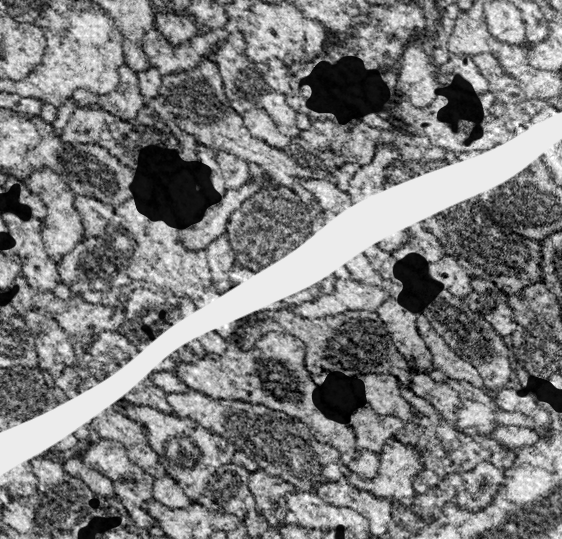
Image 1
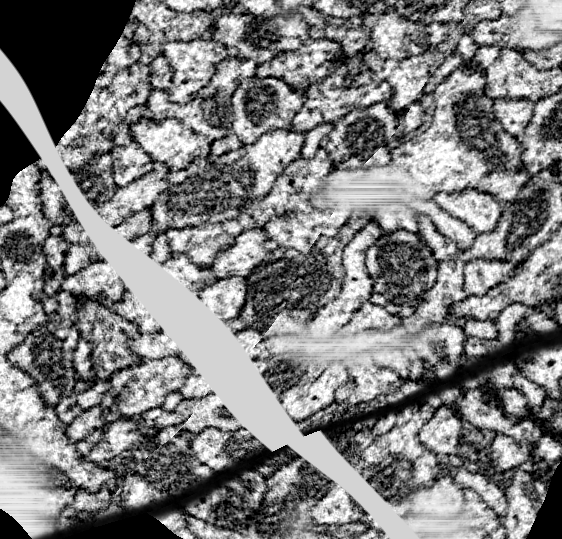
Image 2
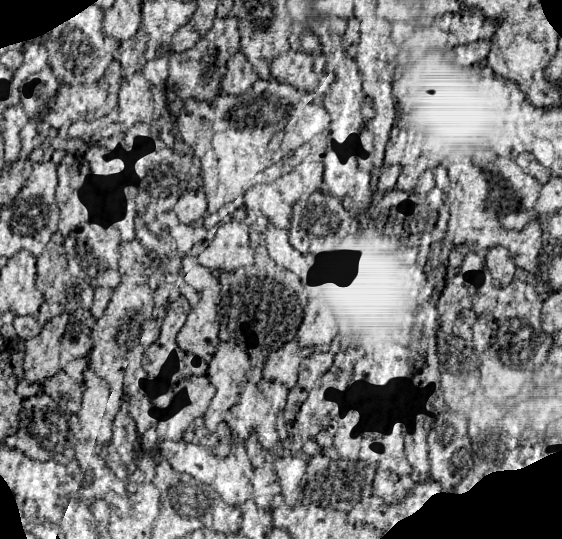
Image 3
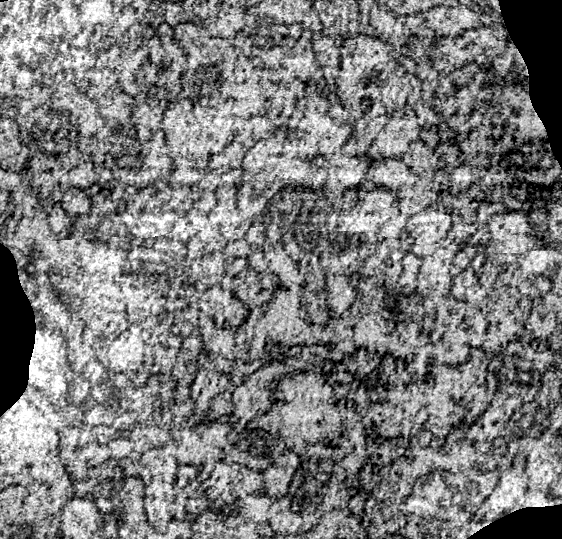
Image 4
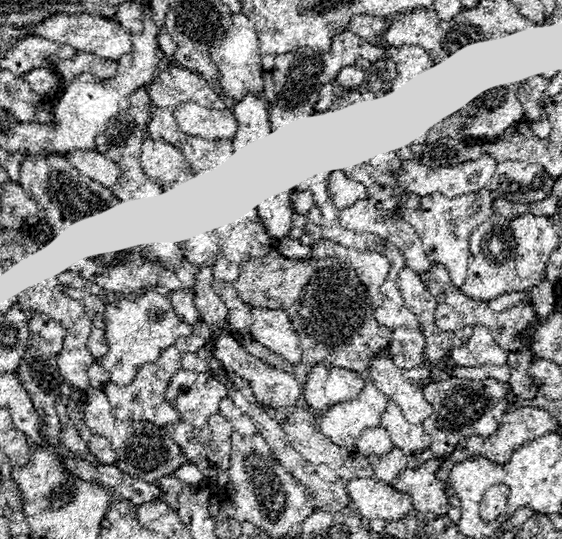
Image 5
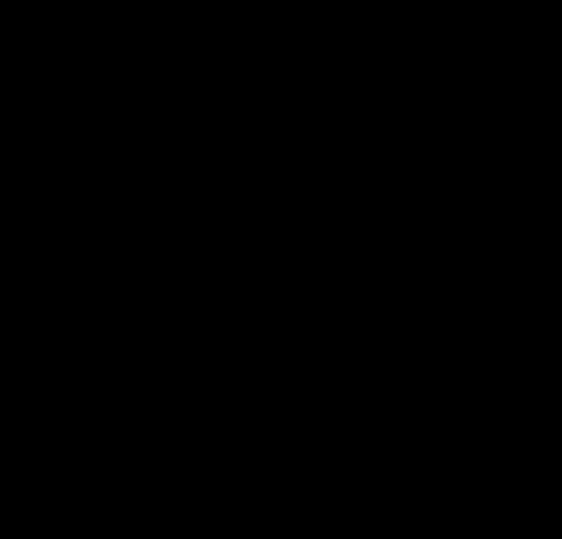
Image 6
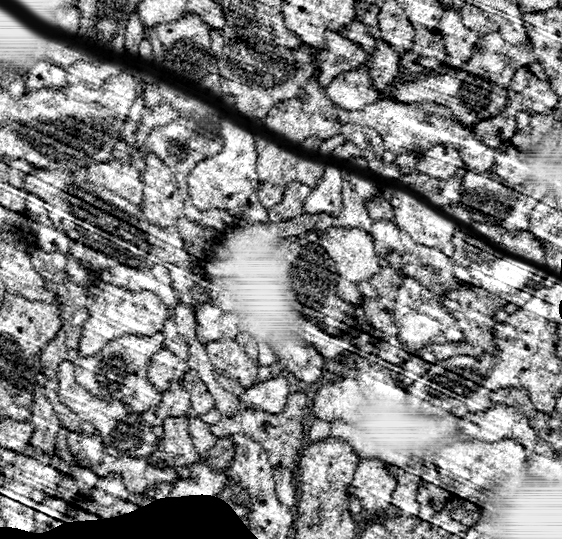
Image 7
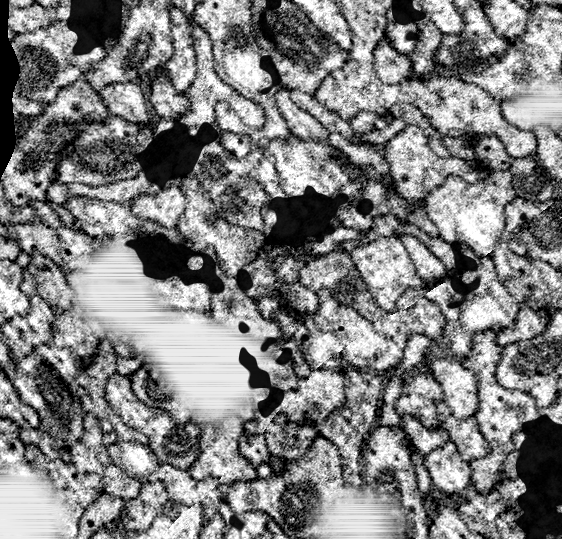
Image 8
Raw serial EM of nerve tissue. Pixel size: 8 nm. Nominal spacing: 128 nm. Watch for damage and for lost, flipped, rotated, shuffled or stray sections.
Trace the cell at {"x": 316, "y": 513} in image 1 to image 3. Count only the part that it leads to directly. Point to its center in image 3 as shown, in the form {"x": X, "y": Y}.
{"x": 93, "y": 420}

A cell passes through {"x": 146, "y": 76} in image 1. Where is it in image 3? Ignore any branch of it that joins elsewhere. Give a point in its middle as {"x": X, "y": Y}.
{"x": 400, "y": 32}

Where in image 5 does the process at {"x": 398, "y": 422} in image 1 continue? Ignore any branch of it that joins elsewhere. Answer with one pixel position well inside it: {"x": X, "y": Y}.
{"x": 412, "y": 440}

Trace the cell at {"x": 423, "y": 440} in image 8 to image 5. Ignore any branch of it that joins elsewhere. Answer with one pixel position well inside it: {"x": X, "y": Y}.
{"x": 376, "y": 441}

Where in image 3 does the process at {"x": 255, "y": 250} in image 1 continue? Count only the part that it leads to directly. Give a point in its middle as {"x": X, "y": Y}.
{"x": 318, "y": 223}

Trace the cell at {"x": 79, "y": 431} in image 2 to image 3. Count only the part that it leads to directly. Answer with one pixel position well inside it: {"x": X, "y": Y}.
{"x": 264, "y": 482}

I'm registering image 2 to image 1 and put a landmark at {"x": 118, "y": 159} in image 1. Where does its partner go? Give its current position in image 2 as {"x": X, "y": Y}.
{"x": 542, "y": 162}

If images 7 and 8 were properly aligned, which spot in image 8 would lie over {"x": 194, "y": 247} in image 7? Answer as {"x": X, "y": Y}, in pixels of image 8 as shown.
{"x": 230, "y": 258}

